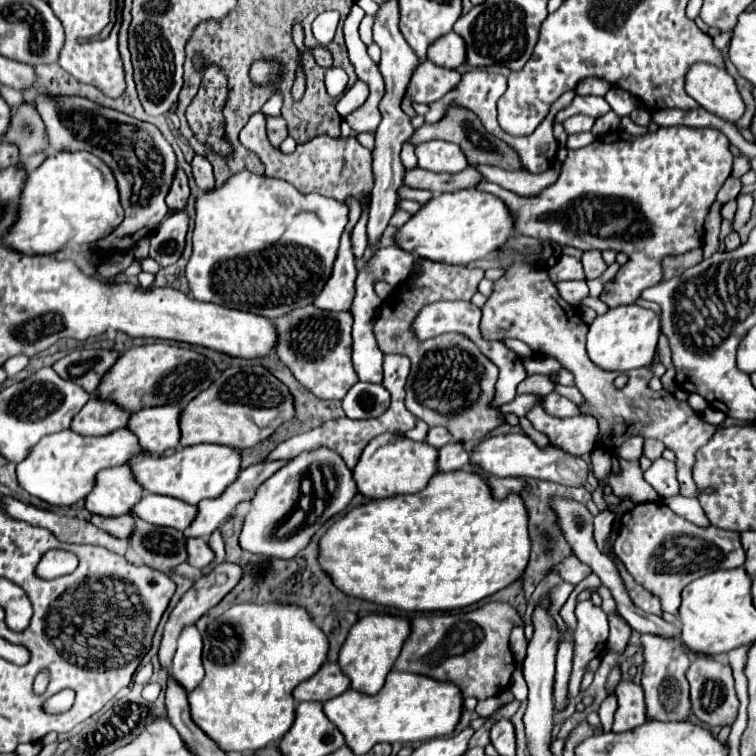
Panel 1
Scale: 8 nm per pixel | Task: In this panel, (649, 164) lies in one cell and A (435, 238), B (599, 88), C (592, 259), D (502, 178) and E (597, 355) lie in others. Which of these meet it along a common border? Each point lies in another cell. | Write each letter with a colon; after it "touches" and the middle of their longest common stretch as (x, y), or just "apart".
A: touches (502, 202)
B: apart
C: touches (592, 249)
D: touches (518, 193)
E: touches (622, 305)

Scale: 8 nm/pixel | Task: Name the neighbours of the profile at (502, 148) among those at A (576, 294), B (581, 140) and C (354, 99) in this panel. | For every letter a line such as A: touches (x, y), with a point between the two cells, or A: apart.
A: apart
B: apart
C: apart

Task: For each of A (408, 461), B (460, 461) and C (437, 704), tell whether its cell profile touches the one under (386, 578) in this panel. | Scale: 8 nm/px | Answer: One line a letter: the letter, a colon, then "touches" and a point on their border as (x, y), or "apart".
A: touches (404, 493)
B: touches (453, 470)
C: apart

